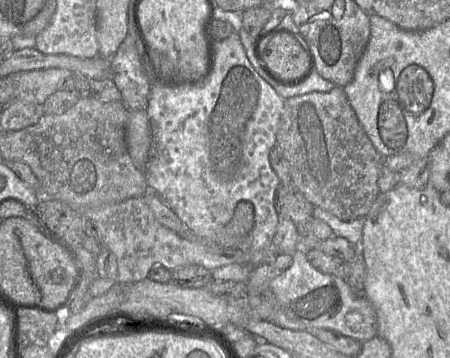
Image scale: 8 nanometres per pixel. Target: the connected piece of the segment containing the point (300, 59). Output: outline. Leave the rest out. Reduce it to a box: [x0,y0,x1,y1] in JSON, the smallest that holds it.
[260,33,311,81]

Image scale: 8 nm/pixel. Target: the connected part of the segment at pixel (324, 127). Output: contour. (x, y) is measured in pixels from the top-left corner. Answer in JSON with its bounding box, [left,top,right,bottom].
[276,86,383,221]

